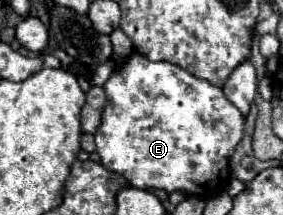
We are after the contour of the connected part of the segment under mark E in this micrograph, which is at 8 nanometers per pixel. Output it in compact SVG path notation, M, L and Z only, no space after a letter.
M133 53L113 71L103 89L107 95L107 105L101 119L103 125L95 135L99 137L95 139L95 145L105 169L123 175L125 181L137 189L163 189L167 193L179 191L183 195L195 195L201 199L209 199L225 187L227 179L231 177L229 159L243 137L245 117L225 97L221 87L191 75L179 65L165 61L155 63L139 53Z

